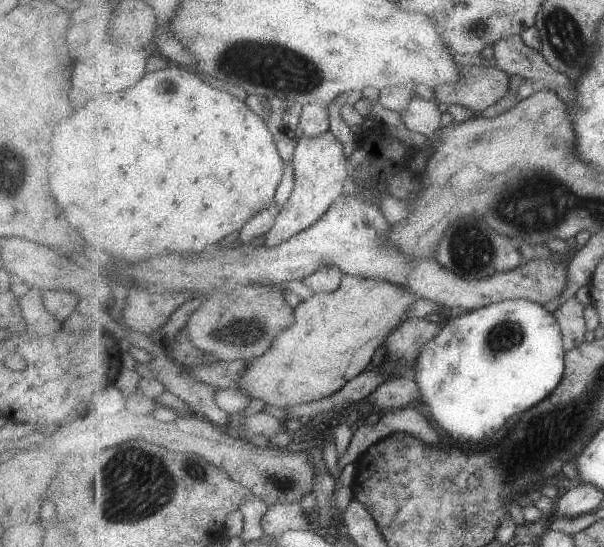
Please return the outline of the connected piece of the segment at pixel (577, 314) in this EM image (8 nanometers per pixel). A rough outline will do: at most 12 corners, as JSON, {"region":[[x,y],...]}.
{"region":[[572,297],[554,312],[568,352],[588,334],[586,307]]}

